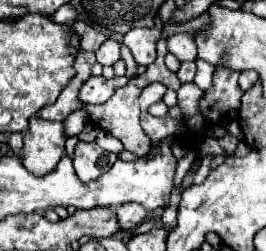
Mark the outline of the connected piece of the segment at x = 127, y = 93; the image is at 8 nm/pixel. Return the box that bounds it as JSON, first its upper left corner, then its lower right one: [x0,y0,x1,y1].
[83,37,181,157]

